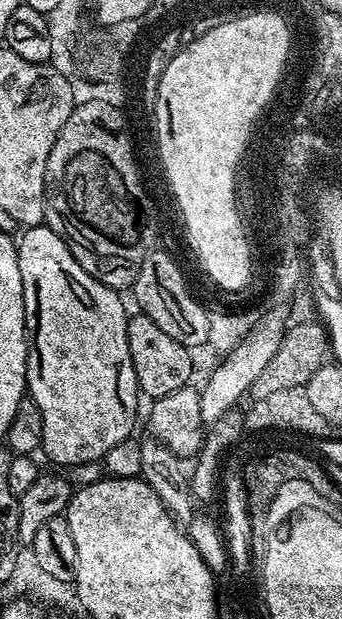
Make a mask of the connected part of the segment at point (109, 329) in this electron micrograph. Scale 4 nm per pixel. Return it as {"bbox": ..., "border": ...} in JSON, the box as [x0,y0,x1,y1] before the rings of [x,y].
{"bbox":[16,223,139,465],"border":[[[42,223],[26,228],[22,233],[25,234],[22,235],[21,241],[19,237],[19,240],[16,242],[17,258],[19,259],[19,275],[23,279],[25,316],[28,328],[31,330],[29,370],[25,372],[25,380],[27,382],[28,396],[32,397],[43,415],[41,449],[57,465],[85,465],[88,461],[97,461],[102,456],[101,461],[106,455],[112,454],[117,445],[131,437],[131,434],[134,432],[132,431],[133,424],[137,421],[137,397],[139,398],[139,390],[137,388],[135,367],[131,363],[131,351],[127,347],[127,323],[129,322],[130,314],[128,312],[125,313],[125,305],[121,302],[122,294],[116,289],[99,283],[91,275],[87,275],[87,271],[83,271],[83,267],[79,267],[75,255],[71,255],[71,251],[65,246],[65,241],[55,230]]]}

